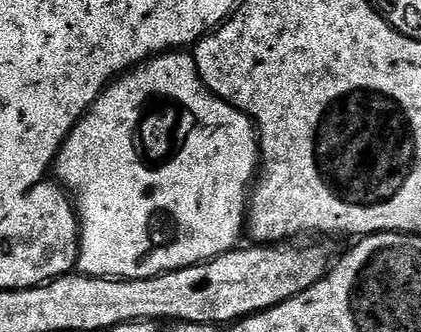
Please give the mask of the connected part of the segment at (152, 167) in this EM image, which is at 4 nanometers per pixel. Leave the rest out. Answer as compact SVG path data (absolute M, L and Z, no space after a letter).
M171 51L159 53L143 61L141 65L133 66L110 82L102 94L96 98L89 113L84 114L74 124L74 129L62 145L58 160L52 166L53 176L57 184L70 194L78 215L78 263L77 272L84 277L108 277L120 281L135 281L148 279L168 271L176 271L184 267L199 265L211 261L222 253L228 253L239 244L244 237L246 218L248 216L248 198L260 168L260 150L258 147L258 131L254 122L246 114L241 113L226 101L221 101L206 88L193 56L186 51Z

